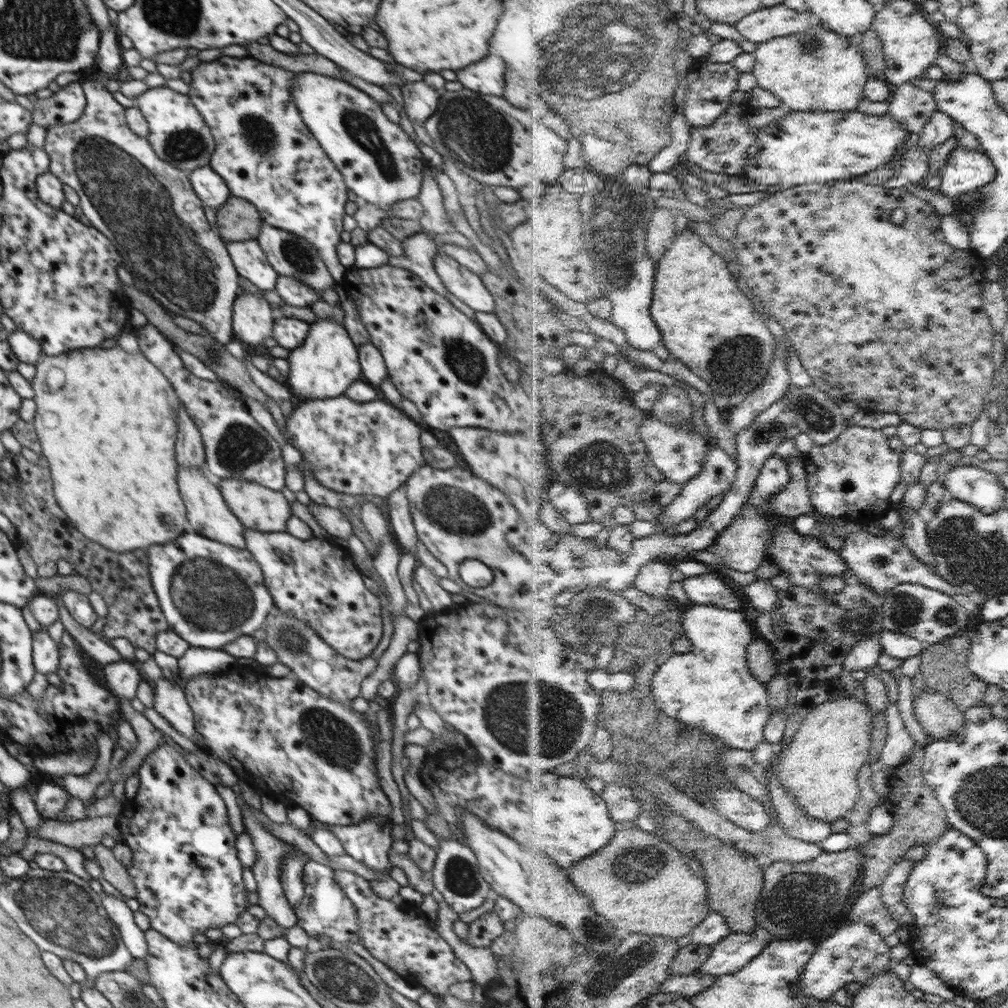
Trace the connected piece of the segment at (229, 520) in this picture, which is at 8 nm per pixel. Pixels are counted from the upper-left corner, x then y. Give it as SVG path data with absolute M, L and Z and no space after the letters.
M180 466L178 468L178 486L180 486L180 496L188 508L188 521L196 534L234 548L245 548L245 527L238 517L227 508L215 479L208 472L202 468L191 468L191 466L182 468Z

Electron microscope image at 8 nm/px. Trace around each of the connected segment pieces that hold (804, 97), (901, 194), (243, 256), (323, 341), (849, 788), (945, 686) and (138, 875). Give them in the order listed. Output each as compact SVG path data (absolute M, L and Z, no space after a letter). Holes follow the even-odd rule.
M818 21L812 31L773 38L759 45L755 53L757 65L754 74L758 77L759 84L777 94L792 110L858 111L860 103L867 98L867 84L872 74L860 37L844 37L826 29Z
M869 175L852 177L846 180L824 182L823 185L800 185L794 187L791 191L777 189L776 193L769 196L766 200L749 208L748 213L746 213L746 216L742 219L741 226L738 227L737 235L731 242L733 242L736 248L738 258L742 261L741 276L749 285L749 288L764 302L770 313L784 325L784 328L787 330L787 336L789 336L789 339L793 342L795 348L797 348L798 353L800 353L800 359L802 359L804 367L812 376L815 385L832 396L832 398L836 397L844 403L854 402L858 404L861 410L868 413L900 412L900 410L904 408L904 404L908 402L914 404L914 412L920 414L920 410L922 410L922 406L924 406L924 410L928 410L928 428L932 428L932 430L942 430L944 432L948 431L948 429L952 429L952 427L964 427L964 425L970 425L970 427L972 427L972 424L977 422L976 418L980 416L982 406L984 406L984 398L986 398L986 394L990 392L990 388L988 388L988 386L990 386L990 384L988 384L988 378L994 376L994 368L992 368L992 362L990 362L990 358L992 358L992 334L994 334L994 328L990 326L988 315L984 308L982 308L982 291L986 284L986 278L984 278L984 270L986 270L985 259L980 257L972 249L960 250L948 242L947 235L943 229L942 215L936 211L936 208L932 206L930 201L922 200L922 198L914 196L910 191L906 191L903 188L887 188L886 182L883 180L879 180L878 182L869 180ZM898 208L905 209L907 213L906 221L902 223L902 225L895 224L894 220L892 220L892 214L894 214Z
M256 239L226 241L226 246L240 277L250 280L262 290L274 290L279 274L267 261Z
M319 318L309 325L304 342L290 351L287 360L290 372L283 377L293 392L294 399L326 399L344 395L348 388L361 379L358 347L354 345L343 324L333 318Z
M847 695L844 699L825 702L808 715L792 744L784 749L778 748L778 753L773 757L770 766L778 769L779 779L798 797L801 808L813 817L833 823L839 818L846 817L857 807L859 798L863 796L859 774L870 758L874 715L874 708L857 696Z
M962 633L941 640L923 652L922 674L926 677L927 690L946 692L955 700L960 710L970 710L972 706L984 703L988 684L976 674L972 674L969 657L972 655L972 634Z
M159 744L145 756L139 766L140 786L136 795L125 802L118 814L122 843L132 851L133 861L126 872L136 886L139 912L146 914L150 926L185 947L198 947L194 934L207 928L222 928L236 924L240 914L249 908L243 867L238 860L236 839L228 823L226 805L216 786L191 767L176 744Z

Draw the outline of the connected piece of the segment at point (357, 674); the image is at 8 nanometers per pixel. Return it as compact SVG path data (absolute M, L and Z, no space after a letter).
M279 611L276 616L268 614L262 629L266 633L266 644L276 653L277 662L288 666L292 677L333 701L350 703L356 696L361 696L361 682L378 668L379 661L370 655L360 660L346 658L326 645L307 622L284 611Z

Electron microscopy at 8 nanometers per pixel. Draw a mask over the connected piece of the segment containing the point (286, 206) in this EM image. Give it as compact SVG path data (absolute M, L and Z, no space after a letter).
M220 56L214 62L200 64L194 61L188 66L192 80L187 95L210 127L216 143L208 164L210 168L224 179L233 196L251 202L258 209L265 224L308 240L326 263L334 282L341 283L347 268L338 260L337 246L341 241L342 217L346 212L344 206L348 202L349 190L342 173L328 159L320 143L304 124L291 98L294 72L273 64L262 64L252 58L230 56Z

